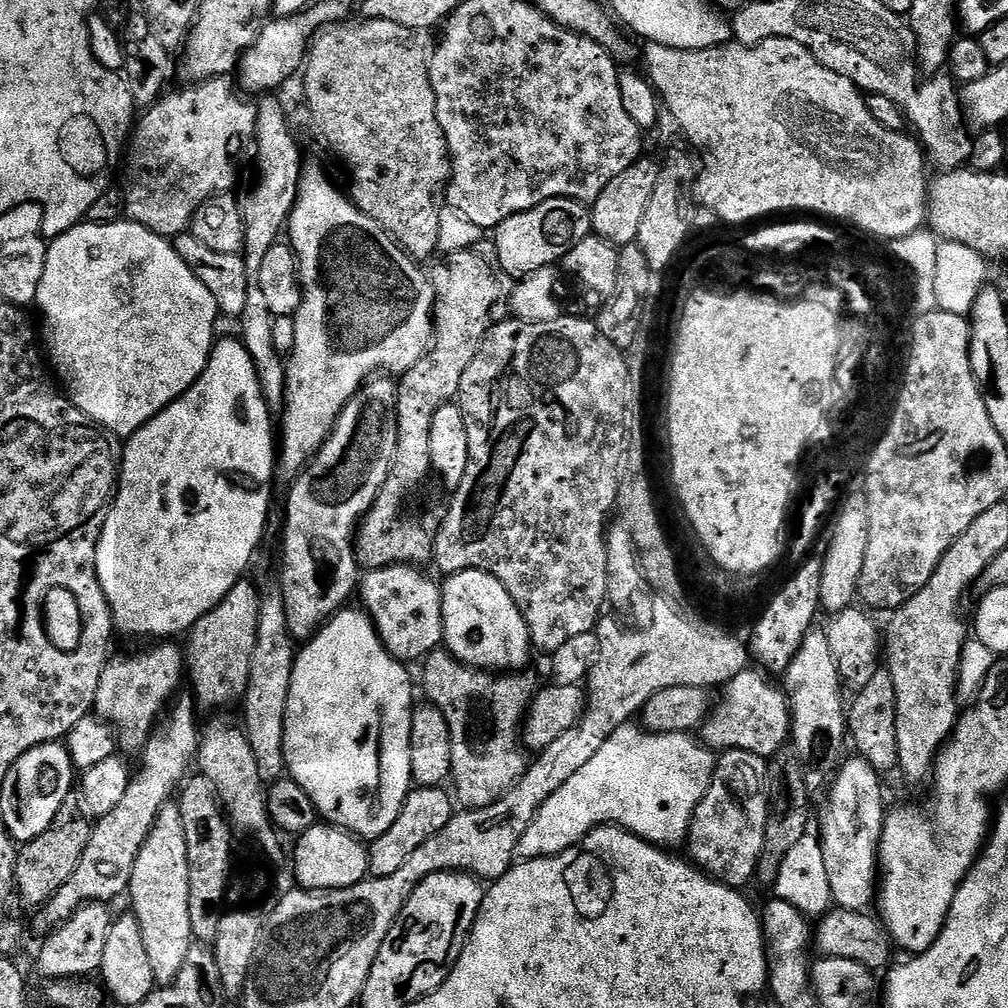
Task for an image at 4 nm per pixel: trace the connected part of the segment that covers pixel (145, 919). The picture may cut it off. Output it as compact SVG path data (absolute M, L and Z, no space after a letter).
M169 802L165 804L163 810L158 814L156 824L150 830L150 834L146 838L146 842L142 846L142 850L138 854L138 858L134 862L134 874L130 874L130 882L128 883L127 899L132 899L131 915L136 917L138 926L142 932L142 946L146 948L146 958L150 962L150 970L154 970L154 978L157 985L163 986L172 984L174 978L178 978L178 970L182 970L182 962L186 962L188 952L194 946L194 937L192 927L190 926L190 866L186 862L186 836L182 834L182 818L180 817L180 809L175 803Z

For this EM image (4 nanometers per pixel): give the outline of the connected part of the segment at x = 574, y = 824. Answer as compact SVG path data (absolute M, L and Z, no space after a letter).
M629 722L614 730L602 742L602 750L541 804L516 847L521 861L562 854L604 824L625 828L657 848L687 841L694 810L710 786L717 757L695 735L658 734L634 725Z

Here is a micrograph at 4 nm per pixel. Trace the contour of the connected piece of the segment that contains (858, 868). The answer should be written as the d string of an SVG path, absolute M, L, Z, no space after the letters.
M859 758L845 759L841 763L830 787L827 789L828 801L824 809L819 809L820 826L818 833L822 848L823 861L826 864L826 873L829 875L832 904L838 908L862 912L873 907L874 897L878 892L878 861L880 858L880 839L884 829L884 788L880 785L881 773Z

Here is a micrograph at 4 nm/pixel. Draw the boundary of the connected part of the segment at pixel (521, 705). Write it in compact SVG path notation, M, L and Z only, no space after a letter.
M446 650L431 652L424 657L422 667L427 703L440 711L450 728L450 784L459 807L471 810L498 802L524 777L529 766L529 757L520 749L522 725L538 683L534 677L524 676L528 674L493 674L469 668Z

